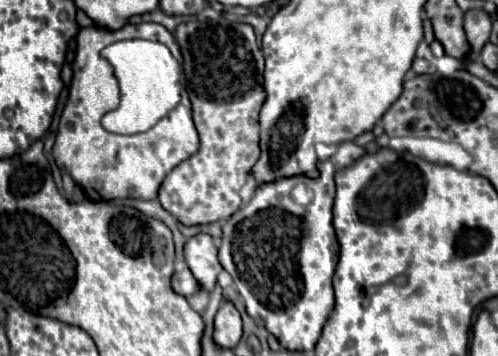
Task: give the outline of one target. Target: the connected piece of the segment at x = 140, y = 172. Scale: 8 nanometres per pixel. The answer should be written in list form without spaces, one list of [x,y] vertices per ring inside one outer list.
[[[140,22],[140,24],[126,24],[118,30],[108,30],[100,26],[80,28],[76,36],[76,58],[72,64],[74,76],[68,92],[68,102],[62,110],[56,144],[54,144],[54,160],[62,172],[68,172],[72,180],[84,190],[88,200],[116,200],[116,198],[140,198],[140,200],[154,200],[158,198],[158,188],[166,174],[178,166],[182,160],[190,158],[198,146],[200,138],[192,122],[190,100],[182,98],[178,108],[164,116],[154,128],[148,132],[120,136],[106,132],[100,124],[100,118],[114,110],[120,103],[120,89],[118,80],[114,76],[114,69],[107,60],[100,56],[100,50],[106,44],[130,38],[144,38],[144,40],[158,40],[166,44],[172,56],[182,62],[180,48],[162,24],[156,22]]]

